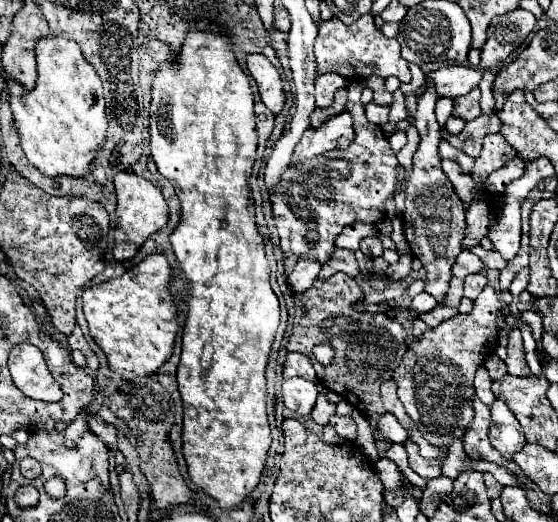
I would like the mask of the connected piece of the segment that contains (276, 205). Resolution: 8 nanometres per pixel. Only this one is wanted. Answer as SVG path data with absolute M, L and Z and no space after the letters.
M350 81L348 111L352 113L356 127L352 145L342 151L328 151L320 157L314 157L312 161L300 161L300 165L292 165L288 169L288 191L286 171L280 179L280 189L276 191L272 209L280 233L280 247L284 251L286 273L290 273L300 259L316 259L318 263L326 263L332 257L334 239L348 223L378 223L386 217L384 201L394 193L398 159L384 131L364 117L360 93L362 85Z

